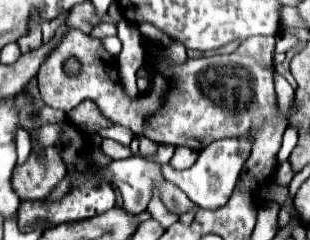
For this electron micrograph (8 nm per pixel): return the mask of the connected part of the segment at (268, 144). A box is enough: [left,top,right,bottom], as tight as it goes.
[38,28,288,196]

